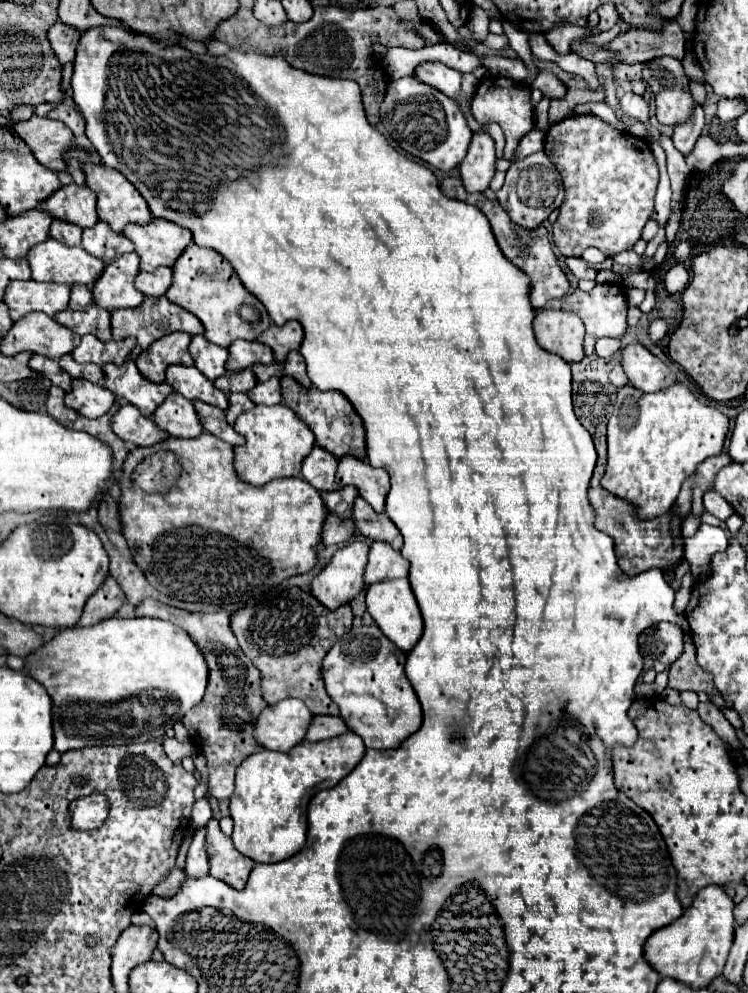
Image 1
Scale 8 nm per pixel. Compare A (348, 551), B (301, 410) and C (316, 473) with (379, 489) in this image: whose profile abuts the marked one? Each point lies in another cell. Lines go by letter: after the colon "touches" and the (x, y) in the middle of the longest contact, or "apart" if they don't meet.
A: apart
B: touches (353, 456)
C: touches (335, 474)

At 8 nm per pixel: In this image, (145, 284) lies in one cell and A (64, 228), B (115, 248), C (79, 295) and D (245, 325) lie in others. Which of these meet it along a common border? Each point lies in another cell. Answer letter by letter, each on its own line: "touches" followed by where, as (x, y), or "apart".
A: apart
B: apart
C: apart
D: touches (171, 280)

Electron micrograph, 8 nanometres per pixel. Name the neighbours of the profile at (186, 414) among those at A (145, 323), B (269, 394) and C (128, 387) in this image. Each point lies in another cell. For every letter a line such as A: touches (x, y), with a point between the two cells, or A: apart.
A: apart
B: apart
C: touches (161, 403)

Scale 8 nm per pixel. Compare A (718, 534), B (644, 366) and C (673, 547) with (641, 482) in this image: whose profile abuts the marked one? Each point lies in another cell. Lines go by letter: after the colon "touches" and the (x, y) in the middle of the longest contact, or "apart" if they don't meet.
A: apart
B: touches (647, 391)
C: touches (637, 505)

